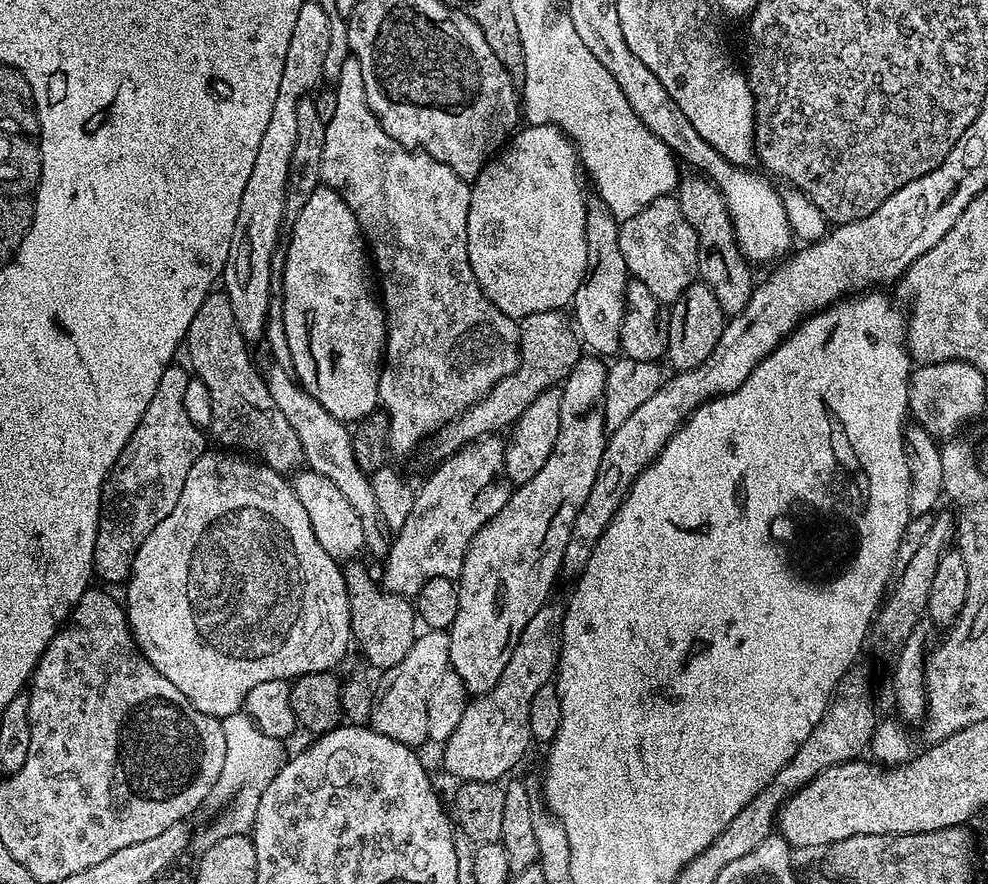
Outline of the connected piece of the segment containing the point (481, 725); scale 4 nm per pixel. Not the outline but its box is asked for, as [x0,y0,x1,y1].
[442,602,564,784]

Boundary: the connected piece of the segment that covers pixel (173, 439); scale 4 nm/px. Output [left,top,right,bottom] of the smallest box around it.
[92,366,206,585]

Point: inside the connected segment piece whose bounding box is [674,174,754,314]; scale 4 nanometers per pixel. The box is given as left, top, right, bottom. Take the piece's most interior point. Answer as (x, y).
(721, 264)

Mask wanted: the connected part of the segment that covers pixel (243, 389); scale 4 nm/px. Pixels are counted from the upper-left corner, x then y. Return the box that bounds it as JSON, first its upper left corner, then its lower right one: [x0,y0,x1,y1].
[186,290,304,473]

